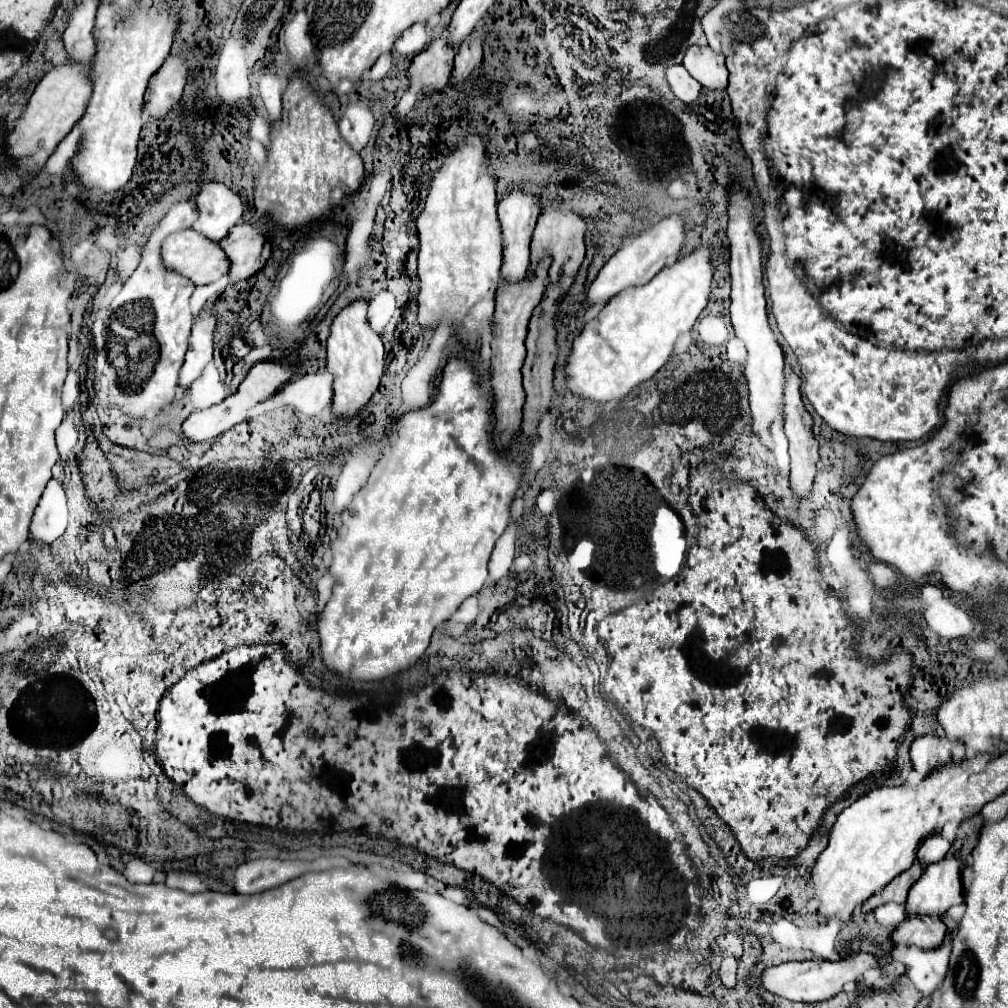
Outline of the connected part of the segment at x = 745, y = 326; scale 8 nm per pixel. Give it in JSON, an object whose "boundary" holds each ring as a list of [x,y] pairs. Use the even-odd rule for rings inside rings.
{"boundary":[[[738,183],[730,193],[730,221],[728,221],[728,239],[730,239],[730,273],[732,273],[732,325],[736,337],[744,343],[748,357],[744,375],[750,387],[750,413],[752,413],[752,431],[764,443],[778,443],[782,435],[784,421],[784,355],[768,325],[766,299],[762,285],[762,247],[760,239],[752,225],[752,199],[746,189]]]}

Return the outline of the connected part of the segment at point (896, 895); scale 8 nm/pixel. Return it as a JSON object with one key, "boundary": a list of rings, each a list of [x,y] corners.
{"boundary":[[[914,863],[908,871],[904,871],[904,875],[898,875],[896,879],[892,879],[892,883],[888,883],[888,887],[884,887],[884,891],[880,891],[880,895],[874,895],[872,899],[868,899],[868,903],[864,903],[862,911],[874,911],[876,907],[884,905],[884,903],[906,903],[906,895],[910,891],[910,887],[920,879],[922,875],[922,867],[920,863]]]}

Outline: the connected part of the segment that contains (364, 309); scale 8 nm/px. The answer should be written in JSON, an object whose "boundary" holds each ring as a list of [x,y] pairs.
{"boundary":[[[354,301],[346,309],[342,309],[332,327],[328,337],[328,371],[332,373],[332,413],[338,419],[348,419],[360,413],[360,409],[370,401],[374,391],[380,385],[380,377],[384,371],[384,347],[382,339],[370,329],[368,319],[368,303],[366,301]]]}

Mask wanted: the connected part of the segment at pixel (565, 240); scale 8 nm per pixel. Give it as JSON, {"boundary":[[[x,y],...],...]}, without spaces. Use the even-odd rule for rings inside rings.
{"boundary":[[[544,209],[538,217],[538,223],[536,223],[536,231],[534,231],[534,237],[532,237],[532,265],[530,265],[530,271],[528,275],[532,277],[536,265],[544,259],[544,255],[548,255],[552,259],[550,263],[550,269],[548,269],[548,281],[554,281],[554,283],[560,283],[564,293],[570,289],[570,285],[574,283],[574,277],[584,261],[584,231],[586,231],[586,223],[580,215],[576,213],[564,213],[564,211],[558,211],[558,209]]]}

